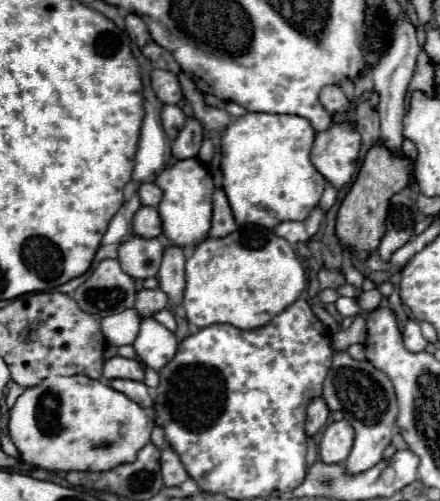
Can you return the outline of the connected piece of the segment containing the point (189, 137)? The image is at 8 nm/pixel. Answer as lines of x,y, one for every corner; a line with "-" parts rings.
189,118
185,128
179,132
179,136
173,142
173,156
177,160
195,158
199,152
201,140
203,140
203,126
199,124
199,120

